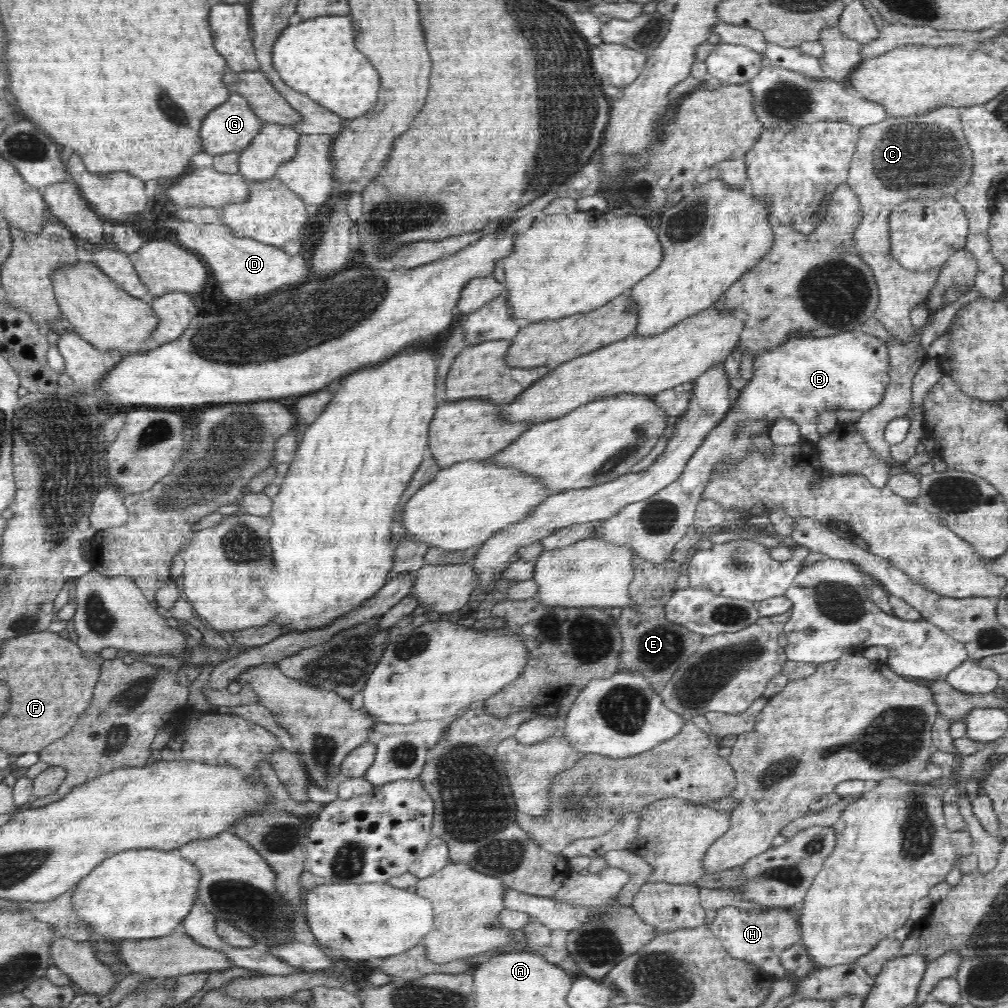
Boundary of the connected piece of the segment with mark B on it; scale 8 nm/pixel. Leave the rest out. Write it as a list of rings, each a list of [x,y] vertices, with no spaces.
[[[860,330],[842,331],[840,334],[828,336],[828,338],[790,338],[788,342],[766,350],[760,354],[760,358],[754,358],[753,375],[741,390],[735,405],[724,415],[722,421],[710,431],[704,438],[700,448],[692,454],[684,472],[675,482],[666,488],[654,493],[654,496],[640,502],[624,506],[618,514],[607,518],[598,525],[589,538],[601,538],[604,542],[611,542],[618,546],[629,546],[634,554],[652,563],[661,563],[672,550],[675,544],[687,533],[687,528],[693,525],[697,504],[702,499],[704,488],[711,482],[714,470],[718,462],[724,462],[727,466],[736,466],[748,456],[752,448],[754,436],[764,434],[770,429],[776,420],[787,418],[794,420],[800,429],[802,440],[808,440],[816,444],[820,439],[817,432],[818,416],[826,410],[872,410],[878,406],[886,394],[888,388],[888,346],[882,340],[872,334],[865,334]]]

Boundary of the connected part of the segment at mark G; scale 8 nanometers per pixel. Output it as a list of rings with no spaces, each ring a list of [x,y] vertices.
[[[231,93],[226,102],[211,110],[202,120],[199,137],[201,140],[201,151],[215,157],[229,152],[243,151],[259,133],[263,122],[251,109],[249,102],[241,95]]]

